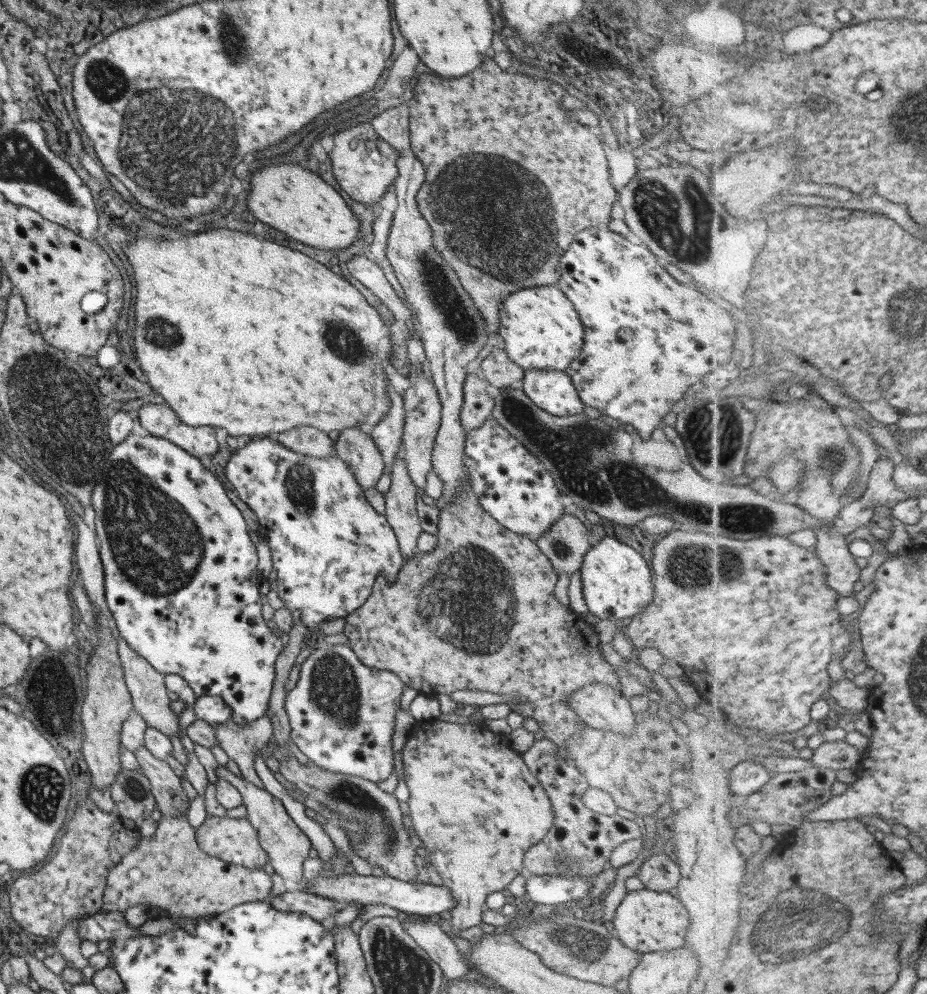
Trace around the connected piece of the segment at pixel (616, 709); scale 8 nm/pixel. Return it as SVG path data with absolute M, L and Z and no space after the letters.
M593 683L565 696L571 696L567 704L587 727L621 736L633 732L633 712L620 690Z

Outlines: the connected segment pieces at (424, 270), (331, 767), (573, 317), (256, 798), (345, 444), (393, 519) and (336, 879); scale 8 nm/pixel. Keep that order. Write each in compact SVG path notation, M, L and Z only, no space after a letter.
M405 103L390 107L375 115L370 120L370 125L381 140L398 152L397 177L394 186L391 187L397 199L397 208L388 228L386 258L403 289L404 300L414 312L417 333L426 357L427 371L431 373L431 382L440 400L440 425L431 453L431 471L443 482L442 493L434 504L438 509L442 509L462 489L465 480L462 459L466 433L461 428L459 420L462 386L469 372L471 360L480 355L487 338L483 317L473 306L470 295L459 284L455 272L433 249L431 229L417 209L415 196L425 180L425 174L423 166L409 148L408 111Z
M347 644L314 649L300 665L297 676L295 687L285 696L284 709L291 731L288 739L299 752L323 770L357 776L373 783L389 778L393 772L393 721L405 688L401 680L391 672L363 666Z
M554 285L517 290L499 306L499 334L507 358L525 370L559 370L578 358L584 337L583 326L573 303Z
M217 765L215 772L218 778L233 784L233 787L239 792L246 809L246 819L255 829L260 847L267 853L270 860L268 863L273 867L274 874L279 875L283 880L299 883L302 880L303 861L312 855L309 839L295 826L287 811L281 806L281 802L275 800L269 792L265 792L263 788L253 786L241 776L233 775L222 765Z
M350 426L334 443L334 452L351 471L356 483L365 490L373 488L383 470L383 461L369 434Z
M401 448L389 468L390 487L384 494L384 517L396 536L400 555L405 561L416 553L416 540L422 531L415 515L416 486L407 474L403 457Z
M334 875L318 876L312 881L313 892L316 895L331 899L339 911L349 902L365 904L383 904L397 910L400 915L422 916L424 919L434 919L447 915L456 907L454 896L443 885L436 886L431 883L401 882L387 875Z

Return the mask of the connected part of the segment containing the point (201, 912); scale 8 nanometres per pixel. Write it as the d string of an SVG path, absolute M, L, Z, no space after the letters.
M186 815L162 816L152 837L139 837L133 849L126 852L114 867L108 870L106 885L102 894L100 912L124 912L131 906L147 904L153 908L163 908L168 914L179 917L203 917L225 912L234 906L251 901L263 901L270 894L270 876L262 867L245 868L218 858L207 856L196 843L194 830L186 821Z

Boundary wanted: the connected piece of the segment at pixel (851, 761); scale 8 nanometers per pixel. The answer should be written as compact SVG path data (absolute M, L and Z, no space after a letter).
M843 741L826 742L820 744L812 750L811 765L814 767L823 767L833 770L848 768L855 770L864 753L857 750L855 746Z

